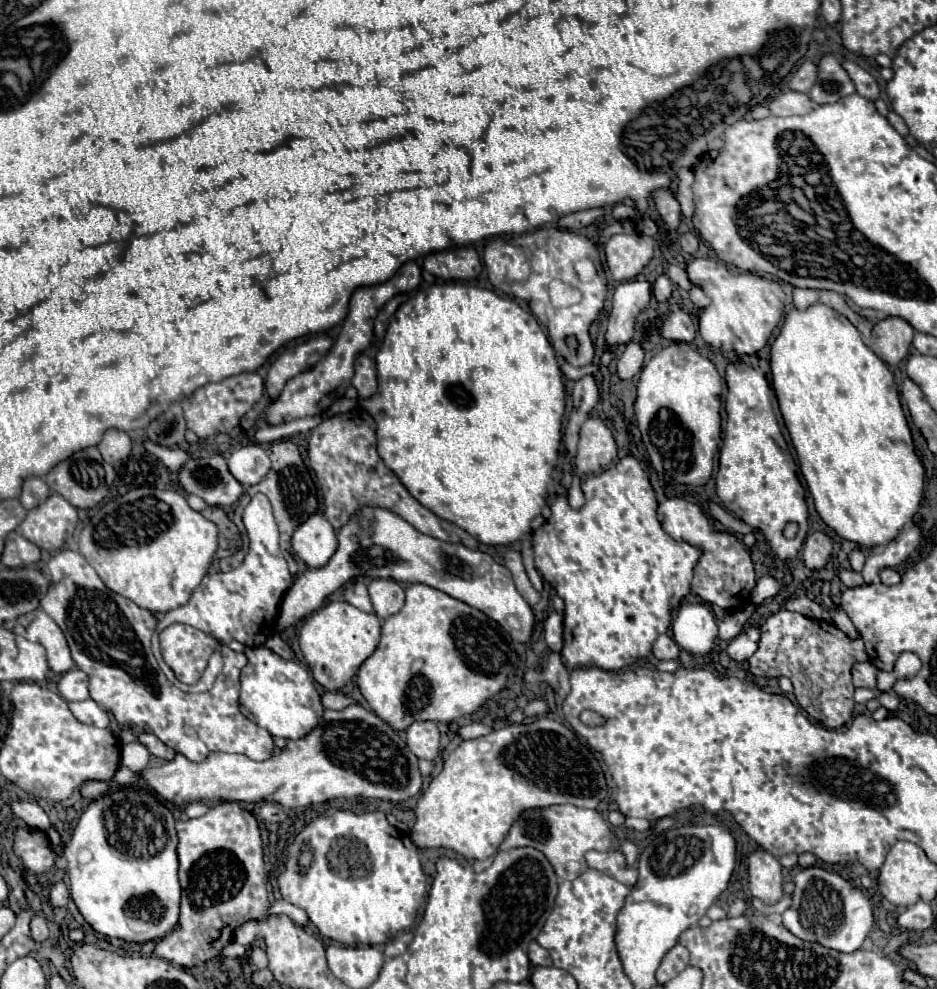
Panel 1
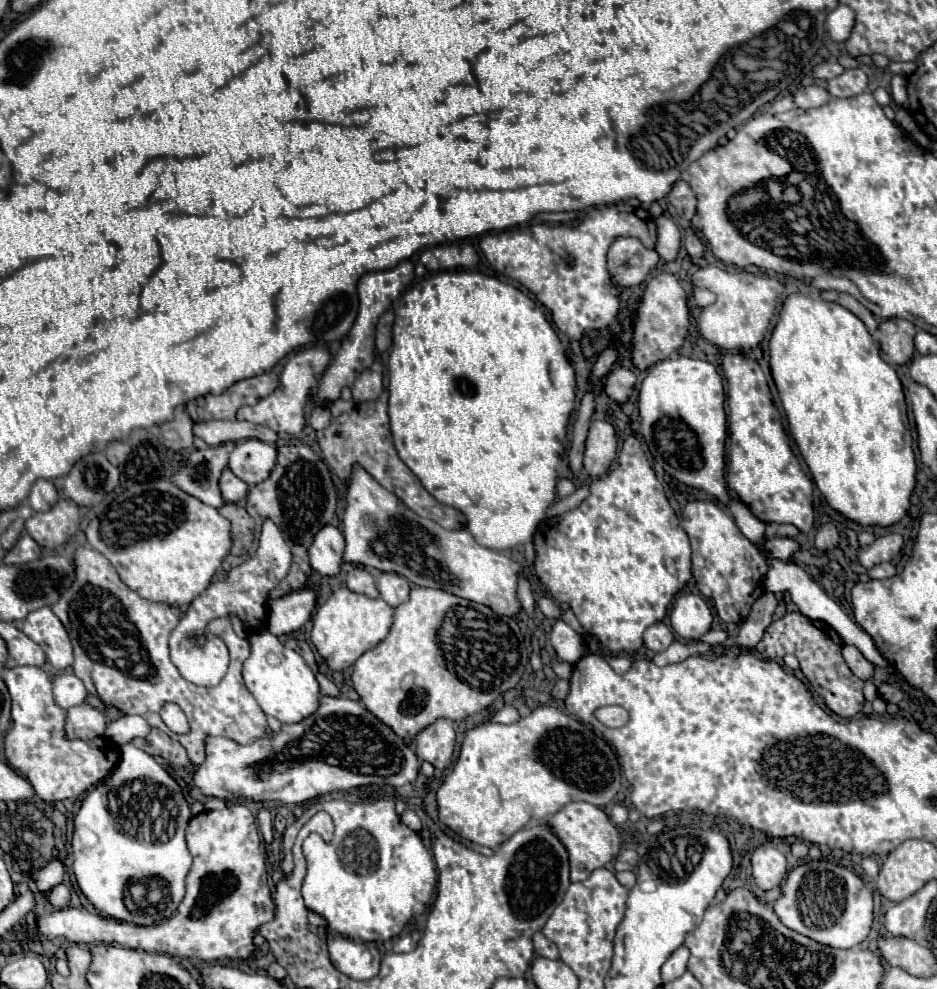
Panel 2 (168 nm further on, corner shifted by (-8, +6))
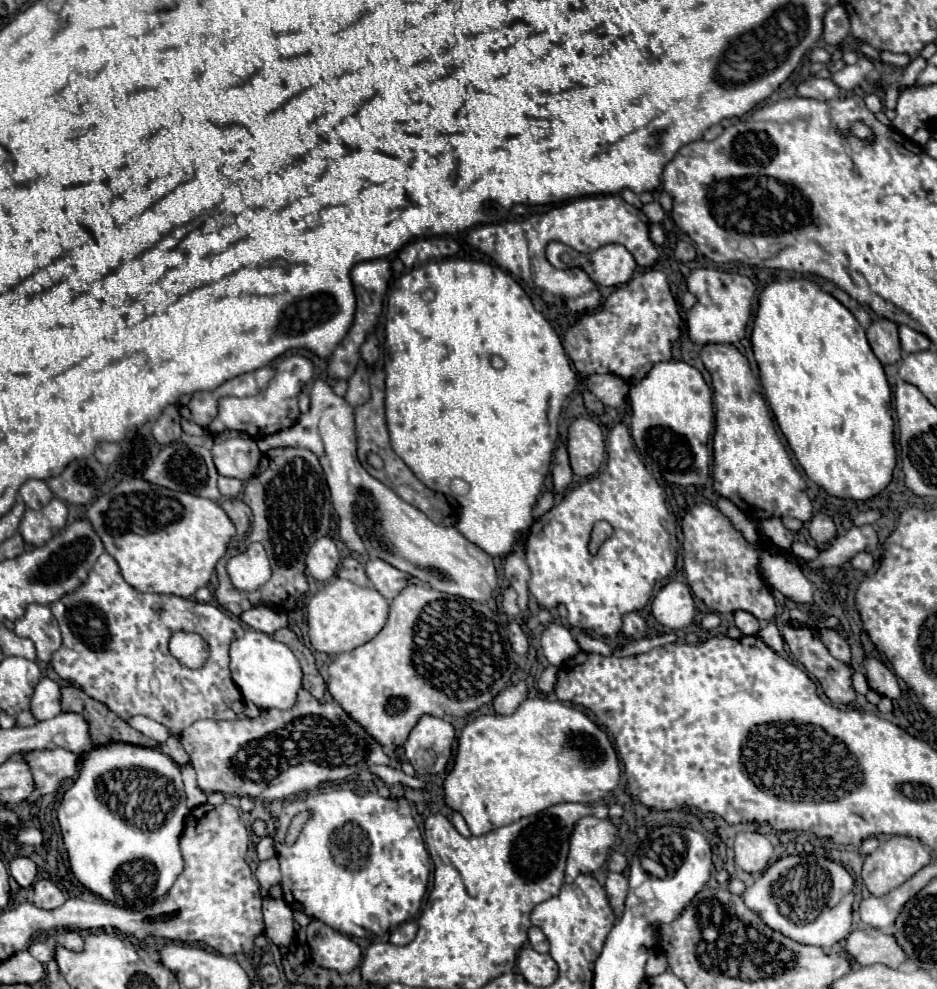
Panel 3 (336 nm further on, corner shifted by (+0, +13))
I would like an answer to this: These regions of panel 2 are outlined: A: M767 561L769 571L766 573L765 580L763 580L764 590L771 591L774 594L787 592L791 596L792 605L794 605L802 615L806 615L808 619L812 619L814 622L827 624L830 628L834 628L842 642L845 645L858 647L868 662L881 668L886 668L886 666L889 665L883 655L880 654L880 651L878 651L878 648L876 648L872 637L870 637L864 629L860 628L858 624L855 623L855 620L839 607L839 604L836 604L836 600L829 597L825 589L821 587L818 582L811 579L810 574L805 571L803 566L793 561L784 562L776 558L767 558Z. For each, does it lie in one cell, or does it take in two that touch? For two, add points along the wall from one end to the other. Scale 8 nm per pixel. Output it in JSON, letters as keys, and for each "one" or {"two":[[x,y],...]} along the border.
{"A":"one"}

